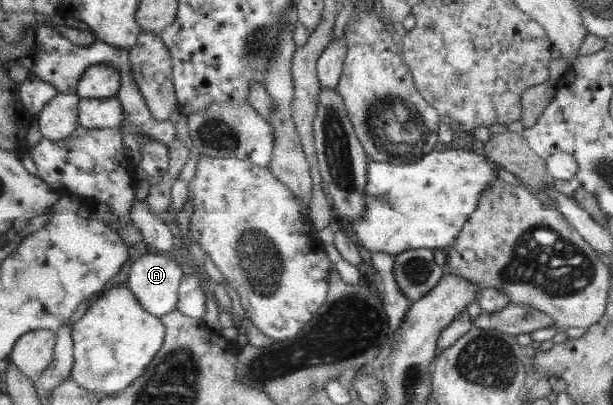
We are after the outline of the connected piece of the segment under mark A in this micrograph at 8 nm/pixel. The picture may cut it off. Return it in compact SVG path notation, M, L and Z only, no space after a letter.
M149 251L140 256L130 267L128 287L141 301L143 308L153 316L162 318L178 310L179 290L186 270L168 255L158 251Z

